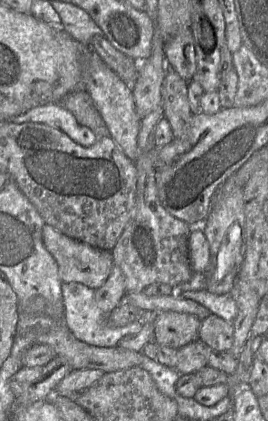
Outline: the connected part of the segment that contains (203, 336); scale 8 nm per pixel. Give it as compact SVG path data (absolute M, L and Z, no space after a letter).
M210 313L201 321L198 339L217 351L230 351L234 343L233 324Z

